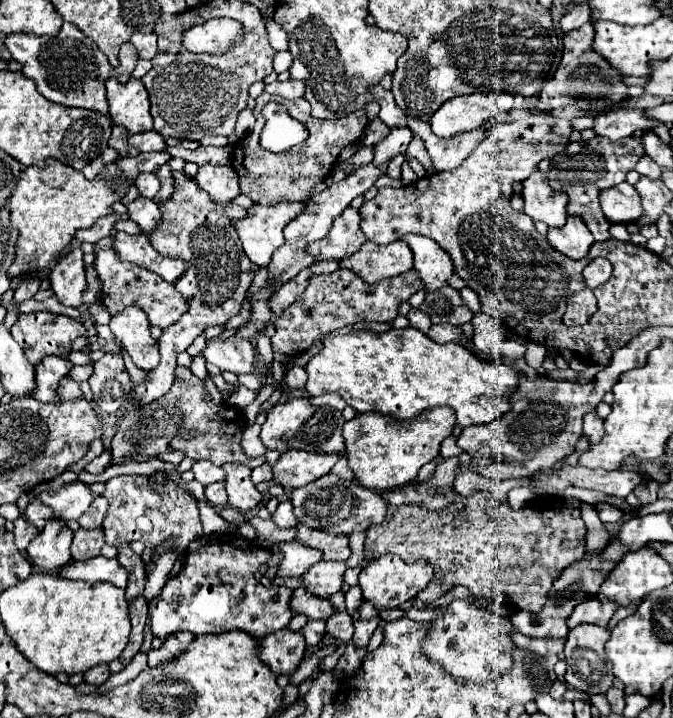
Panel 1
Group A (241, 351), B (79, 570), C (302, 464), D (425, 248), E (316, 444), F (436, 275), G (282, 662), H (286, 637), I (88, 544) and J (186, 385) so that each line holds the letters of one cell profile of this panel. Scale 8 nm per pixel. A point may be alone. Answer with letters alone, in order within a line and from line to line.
A
B
C
D F
E
G H
I
J

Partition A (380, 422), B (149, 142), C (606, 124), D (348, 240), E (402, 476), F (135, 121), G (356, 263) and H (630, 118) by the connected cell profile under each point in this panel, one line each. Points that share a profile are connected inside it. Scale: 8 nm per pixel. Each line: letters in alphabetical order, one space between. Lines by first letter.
A E
B
C H
D
F
G

